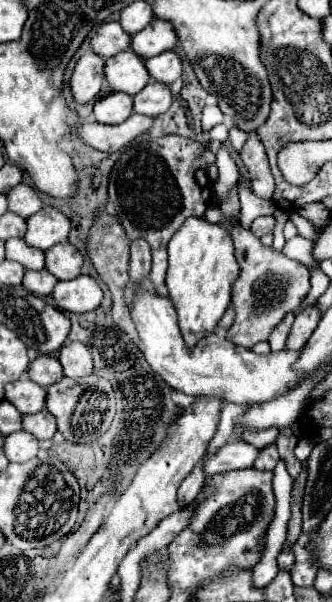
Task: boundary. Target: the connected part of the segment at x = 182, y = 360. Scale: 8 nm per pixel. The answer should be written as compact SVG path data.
M138 290L134 294L132 306L132 320L136 324L140 342L144 346L146 362L158 372L174 390L198 396L212 396L220 398L222 402L236 402L236 404L256 404L268 402L278 398L292 388L296 388L308 374L294 368L298 362L300 350L280 350L270 354L256 354L250 348L232 344L218 334L210 334L202 338L194 348L186 346L178 328L178 314L170 300L158 298L158 294L150 294Z

